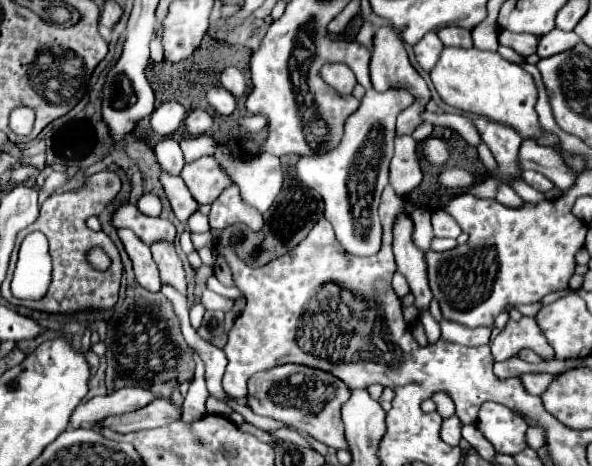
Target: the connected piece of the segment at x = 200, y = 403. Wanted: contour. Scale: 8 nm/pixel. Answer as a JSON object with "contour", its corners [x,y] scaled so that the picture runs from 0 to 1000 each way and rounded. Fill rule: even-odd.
{"contour":[[[328,762],[331,775],[331,800],[328,800],[328,818],[321,826],[321,839],[311,856],[307,869],[307,903],[311,908],[324,908],[334,903],[338,895],[348,891],[348,856],[351,856],[351,835],[345,822],[345,779],[338,775],[334,762]]]}

